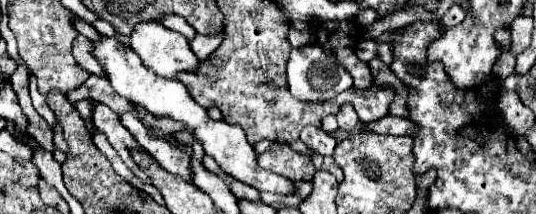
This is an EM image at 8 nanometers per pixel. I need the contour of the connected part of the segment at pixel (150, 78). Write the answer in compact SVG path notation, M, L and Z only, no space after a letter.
M102 35L98 41L92 41L92 55L106 71L106 77L118 95L126 97L132 103L138 103L154 117L174 117L174 119L182 121L186 125L186 129L202 141L206 155L210 155L222 167L224 173L228 173L230 177L234 177L246 185L256 187L258 191L270 191L270 193L280 193L280 195L294 193L294 185L290 179L258 167L258 163L256 163L258 153L246 141L246 133L242 127L228 125L222 121L212 121L206 115L206 109L196 105L196 101L188 97L188 91L180 81L164 79L164 77L158 77L156 73L152 73L148 67L144 67L140 57L130 47L120 43L116 37Z

